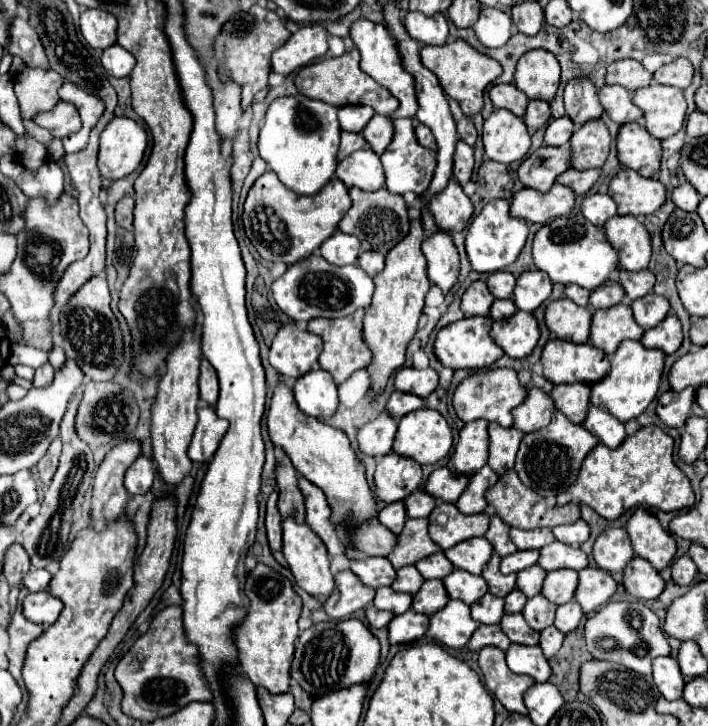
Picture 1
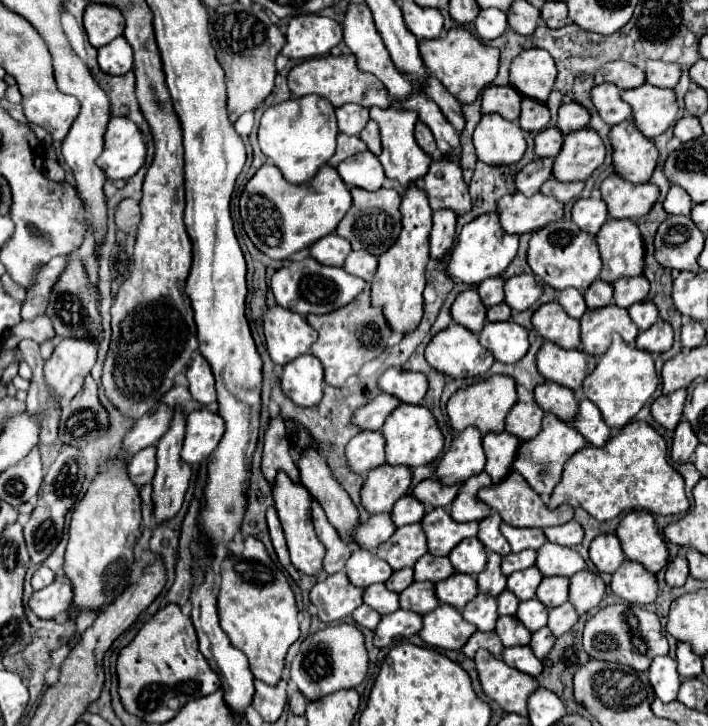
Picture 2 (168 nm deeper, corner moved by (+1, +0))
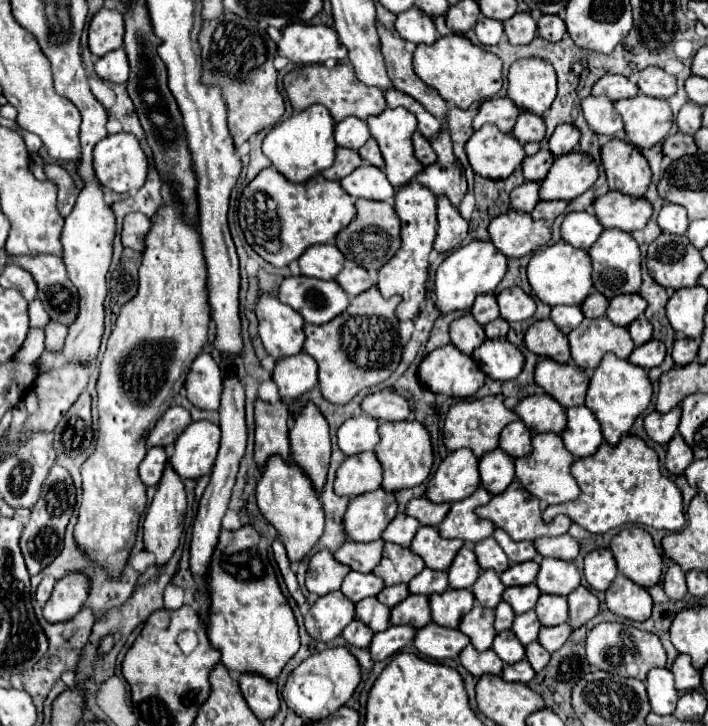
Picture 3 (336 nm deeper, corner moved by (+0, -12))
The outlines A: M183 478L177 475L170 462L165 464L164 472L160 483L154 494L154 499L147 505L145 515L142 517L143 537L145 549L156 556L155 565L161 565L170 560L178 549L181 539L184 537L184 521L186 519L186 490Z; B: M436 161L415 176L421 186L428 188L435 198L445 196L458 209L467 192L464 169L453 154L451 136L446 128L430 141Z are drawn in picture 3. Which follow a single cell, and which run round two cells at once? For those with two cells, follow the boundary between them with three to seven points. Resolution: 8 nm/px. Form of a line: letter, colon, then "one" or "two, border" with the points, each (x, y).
A: one
B: one

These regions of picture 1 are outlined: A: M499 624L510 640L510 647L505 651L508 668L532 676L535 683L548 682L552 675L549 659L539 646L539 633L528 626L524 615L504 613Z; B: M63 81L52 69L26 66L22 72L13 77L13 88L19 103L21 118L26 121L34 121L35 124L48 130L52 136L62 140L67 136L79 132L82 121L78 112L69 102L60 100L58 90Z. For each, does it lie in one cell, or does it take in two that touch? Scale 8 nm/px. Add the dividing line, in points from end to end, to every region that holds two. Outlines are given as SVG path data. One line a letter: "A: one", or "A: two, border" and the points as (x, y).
A: two, border (510, 643), (524, 644), (538, 645)
B: two, border (59, 99), (47, 111), (40, 111), (33, 120)

